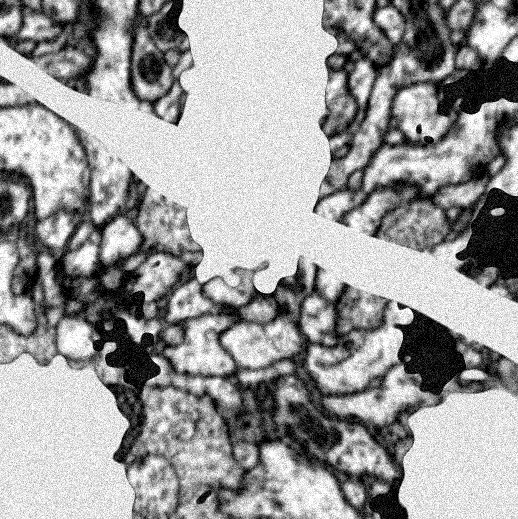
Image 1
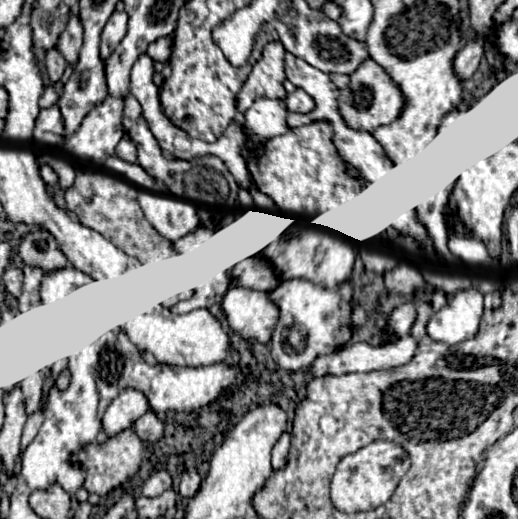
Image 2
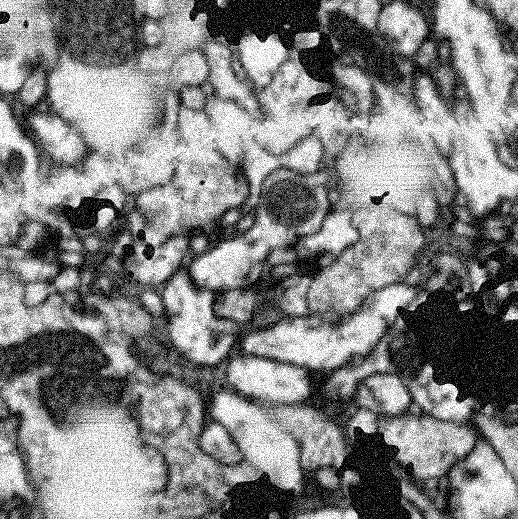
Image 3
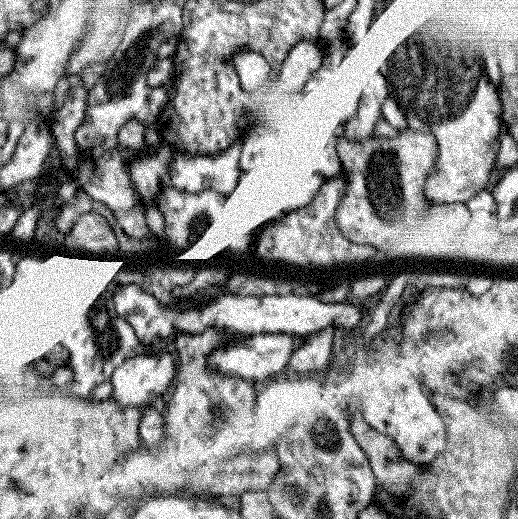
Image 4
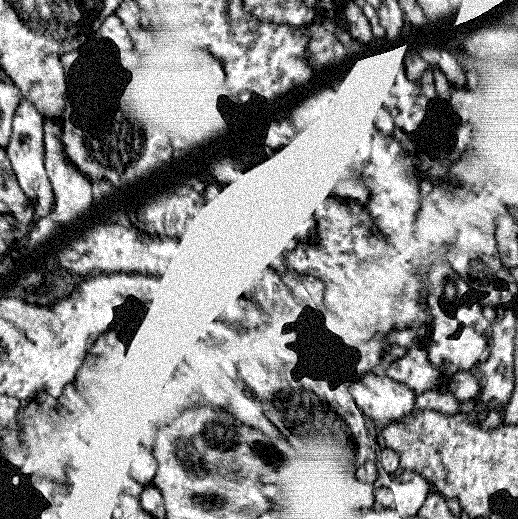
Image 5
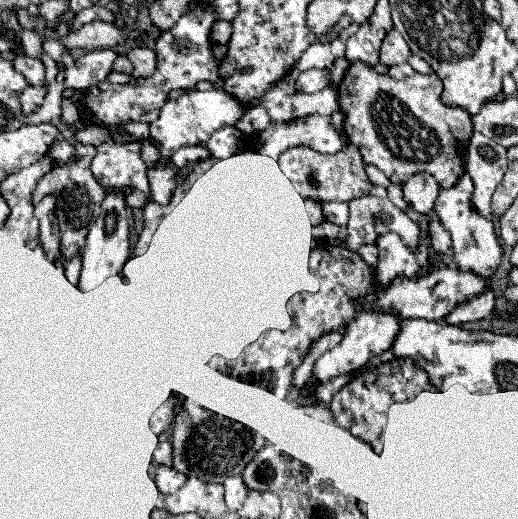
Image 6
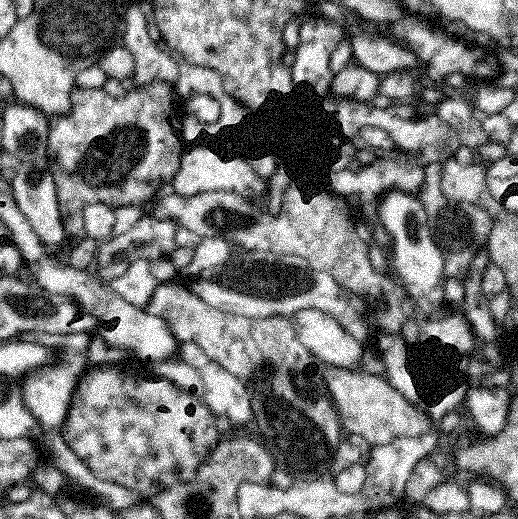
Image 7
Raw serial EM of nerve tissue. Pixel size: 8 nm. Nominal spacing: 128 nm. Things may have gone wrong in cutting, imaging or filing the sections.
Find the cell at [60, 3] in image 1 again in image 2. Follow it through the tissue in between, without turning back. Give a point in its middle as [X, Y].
[483, 2]

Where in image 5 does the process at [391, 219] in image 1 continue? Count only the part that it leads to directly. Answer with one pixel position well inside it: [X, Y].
[284, 364]

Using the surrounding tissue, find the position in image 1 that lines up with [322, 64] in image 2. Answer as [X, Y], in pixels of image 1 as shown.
[178, 45]

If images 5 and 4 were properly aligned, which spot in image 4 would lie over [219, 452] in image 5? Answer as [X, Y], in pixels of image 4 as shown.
[327, 457]

